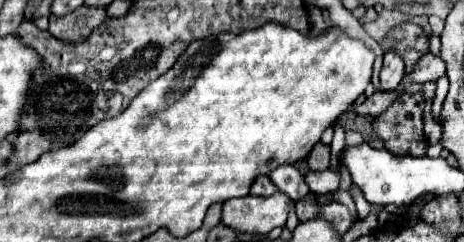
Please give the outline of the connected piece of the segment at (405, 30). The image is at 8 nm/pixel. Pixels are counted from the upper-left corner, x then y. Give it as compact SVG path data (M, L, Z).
M405 22L391 30L391 34L383 40L385 50L397 50L405 58L407 72L411 72L413 64L419 60L423 52L429 50L429 38L417 24Z

